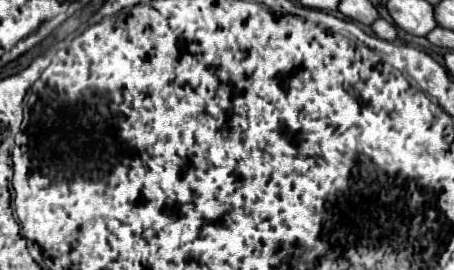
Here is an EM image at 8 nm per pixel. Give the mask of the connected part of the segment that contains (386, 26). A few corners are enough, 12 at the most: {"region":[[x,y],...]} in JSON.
{"region":[[382,20],[370,24],[372,32],[382,40],[396,40],[394,24]]}

